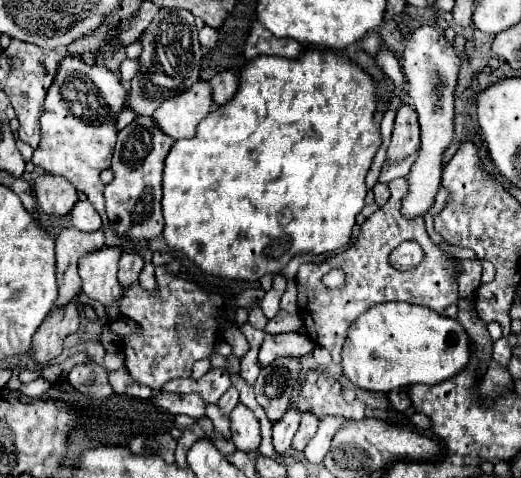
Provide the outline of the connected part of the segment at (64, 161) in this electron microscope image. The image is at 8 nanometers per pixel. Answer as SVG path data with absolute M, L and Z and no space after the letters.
M63 60L55 84L47 92L45 114L41 116L41 144L33 154L33 164L45 168L49 174L67 178L105 220L103 182L99 174L111 168L111 156L117 140L115 118L125 106L127 90L117 74L105 66L87 68L79 60Z

